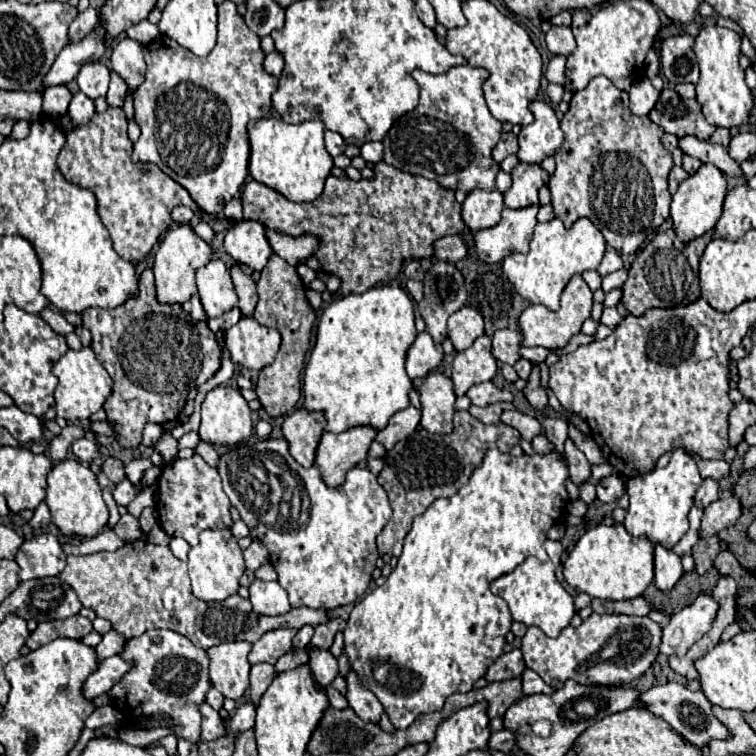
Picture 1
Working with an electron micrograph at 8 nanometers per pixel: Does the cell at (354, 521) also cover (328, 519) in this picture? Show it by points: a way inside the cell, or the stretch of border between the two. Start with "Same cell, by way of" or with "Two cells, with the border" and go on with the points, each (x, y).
Same cell, by way of (341, 518)

